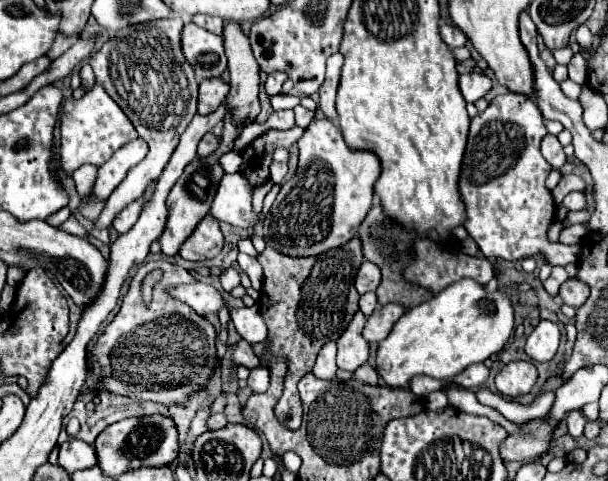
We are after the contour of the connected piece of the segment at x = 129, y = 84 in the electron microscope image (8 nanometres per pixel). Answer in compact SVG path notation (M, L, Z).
M181 17L155 19L147 23L129 25L117 31L103 43L89 59L95 71L97 83L117 101L125 115L133 121L139 137L149 143L147 157L129 169L127 177L115 187L111 197L105 201L101 215L95 219L95 229L109 229L113 219L141 193L147 185L161 175L171 153L175 151L181 133L197 113L197 79L191 65L181 53L181 29L185 21Z

